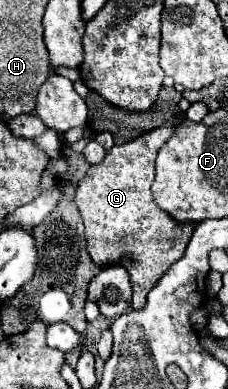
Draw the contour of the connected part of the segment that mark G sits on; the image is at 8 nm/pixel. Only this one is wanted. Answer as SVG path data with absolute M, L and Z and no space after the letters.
M164 124L127 144L113 146L103 162L89 168L75 196L85 224L89 256L97 264L121 264L129 270L133 284L133 310L141 310L145 306L149 290L173 262L183 256L194 230L194 224L190 222L169 218L151 196L157 152L179 124Z

